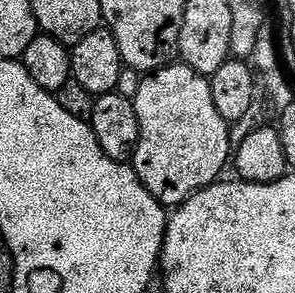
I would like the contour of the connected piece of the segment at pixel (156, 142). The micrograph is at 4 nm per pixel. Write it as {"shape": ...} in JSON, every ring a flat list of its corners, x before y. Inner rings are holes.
{"shape":[[182,64,165,66,154,74,146,75,139,83,139,91,133,99,137,108,137,120,141,120,141,136,133,165,141,184,164,208,174,208,188,202,199,190,220,181,223,169,228,169,233,158,231,126,217,113,213,105,213,92,208,75,199,74]]}

